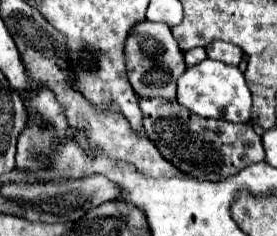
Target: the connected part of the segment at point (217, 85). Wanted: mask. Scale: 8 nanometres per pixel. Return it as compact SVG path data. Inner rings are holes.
M205 59L195 67L187 67L177 81L177 101L201 117L215 117L231 123L247 123L251 119L253 101L243 73L237 67L213 59Z

